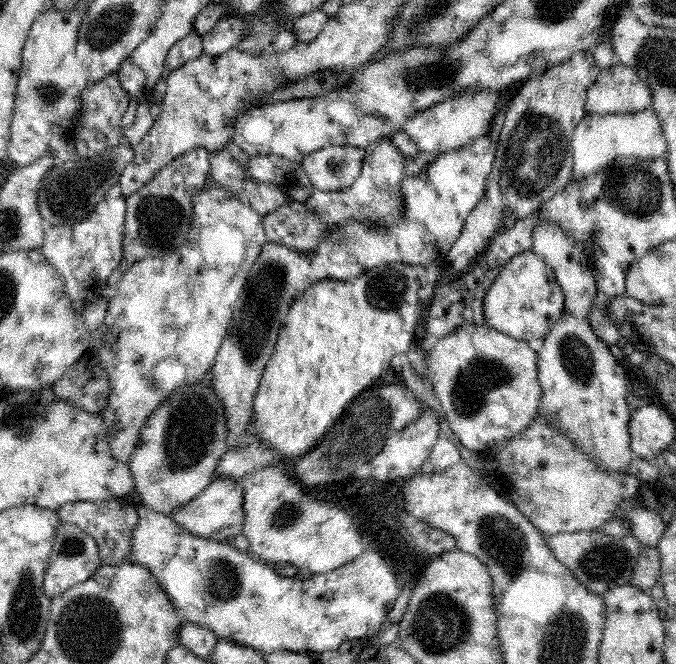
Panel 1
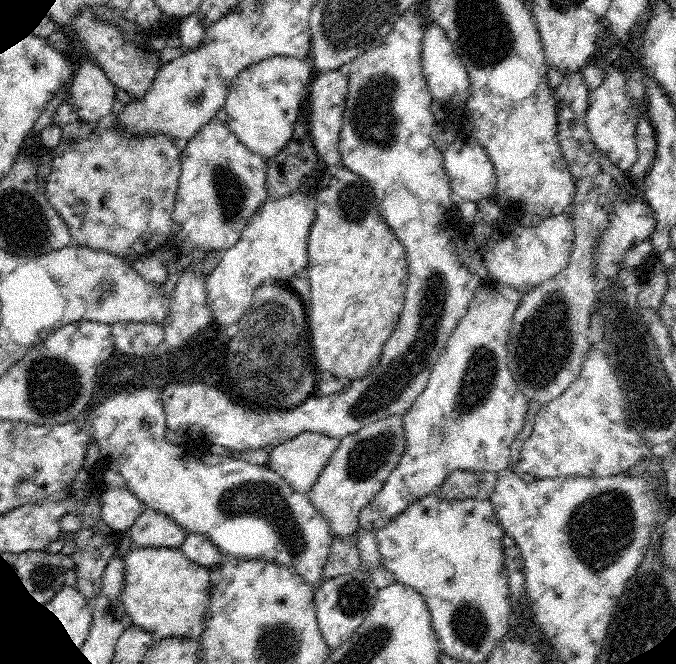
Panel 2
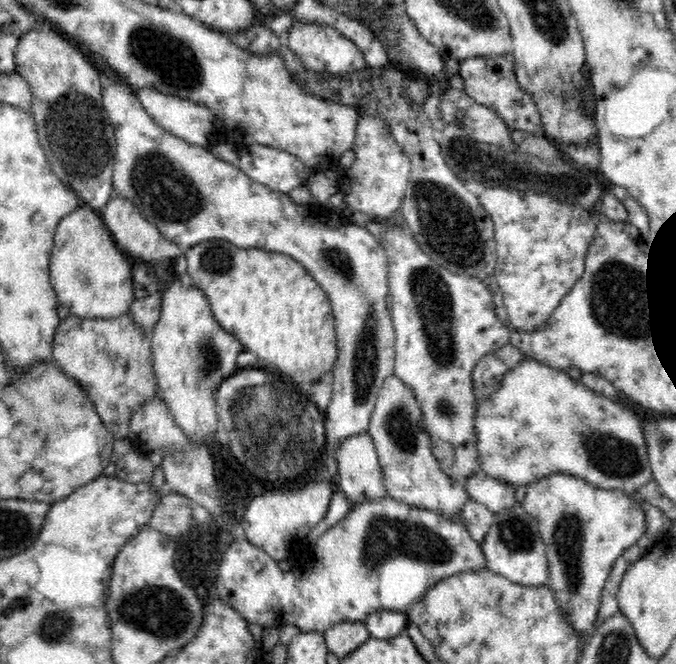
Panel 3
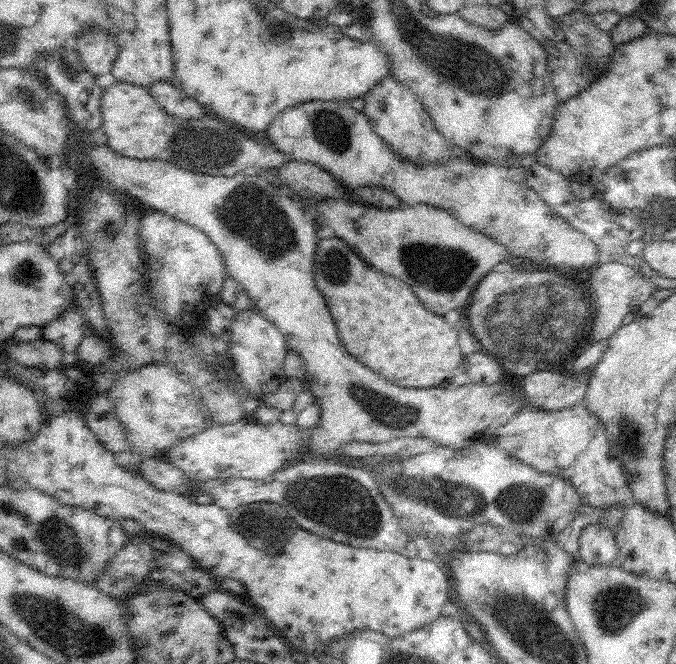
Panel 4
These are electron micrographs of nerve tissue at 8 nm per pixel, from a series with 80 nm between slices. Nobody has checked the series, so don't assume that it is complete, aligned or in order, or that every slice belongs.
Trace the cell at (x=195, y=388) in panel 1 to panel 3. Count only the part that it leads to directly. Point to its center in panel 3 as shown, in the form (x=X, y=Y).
(x=410, y=473)

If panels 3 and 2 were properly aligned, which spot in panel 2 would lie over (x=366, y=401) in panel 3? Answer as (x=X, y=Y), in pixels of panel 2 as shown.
(x=356, y=417)

